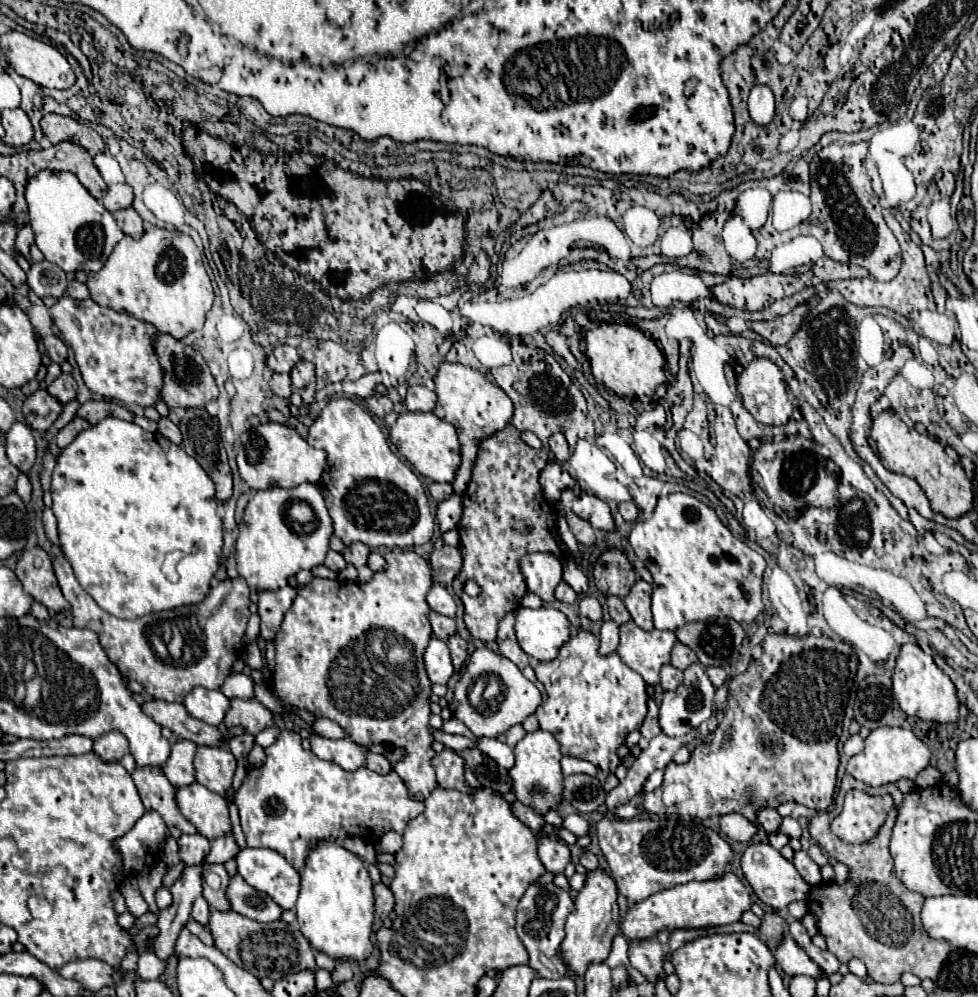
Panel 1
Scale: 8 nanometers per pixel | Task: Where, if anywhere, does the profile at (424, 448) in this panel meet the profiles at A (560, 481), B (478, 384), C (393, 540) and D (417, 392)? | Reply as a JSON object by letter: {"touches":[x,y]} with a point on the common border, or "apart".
{"A":"apart","B":{"touches":[457,441]},"C":{"touches":[407,463]},"D":{"touches":[420,411]}}

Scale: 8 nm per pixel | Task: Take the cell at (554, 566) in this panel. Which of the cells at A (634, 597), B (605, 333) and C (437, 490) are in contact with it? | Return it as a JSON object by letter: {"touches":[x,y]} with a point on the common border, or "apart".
{"A":"apart","B":"apart","C":"apart"}

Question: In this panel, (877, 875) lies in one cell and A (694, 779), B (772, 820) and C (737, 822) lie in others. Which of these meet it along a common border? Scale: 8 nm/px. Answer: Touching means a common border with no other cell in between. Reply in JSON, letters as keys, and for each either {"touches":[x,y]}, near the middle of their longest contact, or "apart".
{"A":{"touches":[823,810]},"B":"apart","C":"apart"}

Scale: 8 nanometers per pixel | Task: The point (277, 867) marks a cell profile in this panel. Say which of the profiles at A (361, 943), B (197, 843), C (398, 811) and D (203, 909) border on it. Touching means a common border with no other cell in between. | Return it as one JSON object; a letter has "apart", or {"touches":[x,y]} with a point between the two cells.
{"A":{"touches":[299,890]},"B":"apart","C":{"touches":[277,853]},"D":"apart"}

